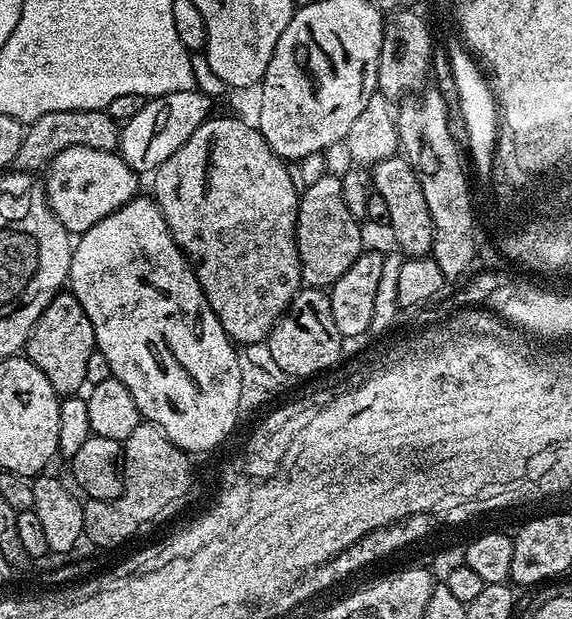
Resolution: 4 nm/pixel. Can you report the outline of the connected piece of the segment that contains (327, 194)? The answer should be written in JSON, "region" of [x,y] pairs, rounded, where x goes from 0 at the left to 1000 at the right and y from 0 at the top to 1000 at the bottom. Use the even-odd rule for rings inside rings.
{"region":[[[589,283],[563,284],[542,305],[526,312],[521,325],[521,357],[517,359],[517,391],[521,393],[521,415],[524,417],[524,436],[528,456],[538,465],[559,465],[575,468],[584,457],[622,423],[626,412],[635,407],[633,394],[635,363],[615,346],[608,346],[608,333],[598,318],[598,294]]]}

